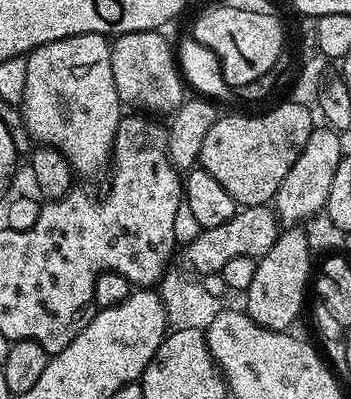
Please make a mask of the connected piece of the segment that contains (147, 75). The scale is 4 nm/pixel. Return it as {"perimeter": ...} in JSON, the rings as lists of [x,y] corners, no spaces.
{"perimeter":[[[159,30],[121,33],[111,42],[111,70],[123,106],[145,107],[148,113],[170,115],[186,100],[186,85],[175,50],[162,34]]]}

